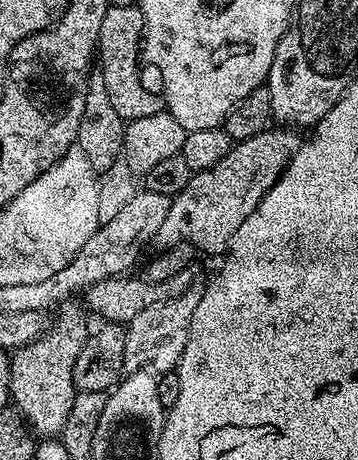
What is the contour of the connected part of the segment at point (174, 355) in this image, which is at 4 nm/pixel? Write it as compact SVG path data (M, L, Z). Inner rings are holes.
M193 285L186 293L182 293L182 297L174 297L174 301L165 301L162 305L153 305L151 309L142 309L142 313L138 313L138 317L134 317L126 324L125 372L139 371L145 365L152 365L148 363L157 363L160 366L159 370L166 372L173 370L179 364L182 353L186 349L188 330L190 329L190 321L194 317L194 309L198 309L200 293L201 288Z

